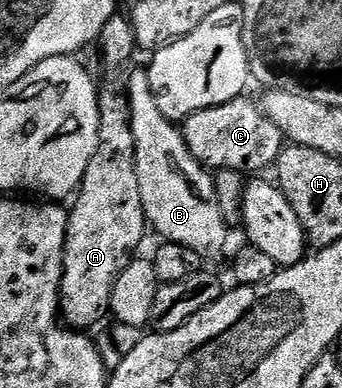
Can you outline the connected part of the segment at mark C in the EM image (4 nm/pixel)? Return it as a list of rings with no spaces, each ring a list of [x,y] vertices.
[[[248,97],[232,99],[223,105],[215,105],[202,111],[192,111],[183,121],[181,135],[185,138],[187,149],[193,154],[195,161],[201,163],[202,168],[209,170],[210,167],[210,172],[213,173],[236,171],[245,177],[253,177],[258,173],[265,173],[261,171],[267,170],[268,167],[270,170],[276,164],[281,148],[286,146],[287,143],[285,136],[281,134],[275,123],[265,116],[264,111],[254,100],[252,103]]]

